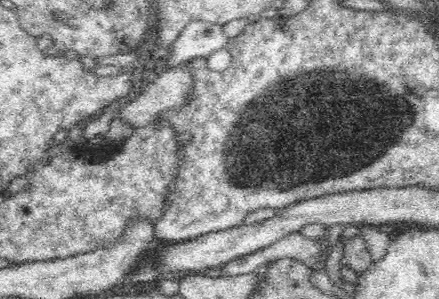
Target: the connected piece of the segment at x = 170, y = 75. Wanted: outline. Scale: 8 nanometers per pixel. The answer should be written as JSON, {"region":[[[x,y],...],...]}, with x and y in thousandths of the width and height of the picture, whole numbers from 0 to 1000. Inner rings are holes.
{"region":[[[424,211],[399,221],[394,234],[362,234],[362,247],[346,254],[344,268],[333,264],[314,324],[280,358],[271,381],[264,378],[267,395],[305,428],[339,421],[367,371],[424,351],[437,318],[440,278],[437,237],[424,227]]]}

